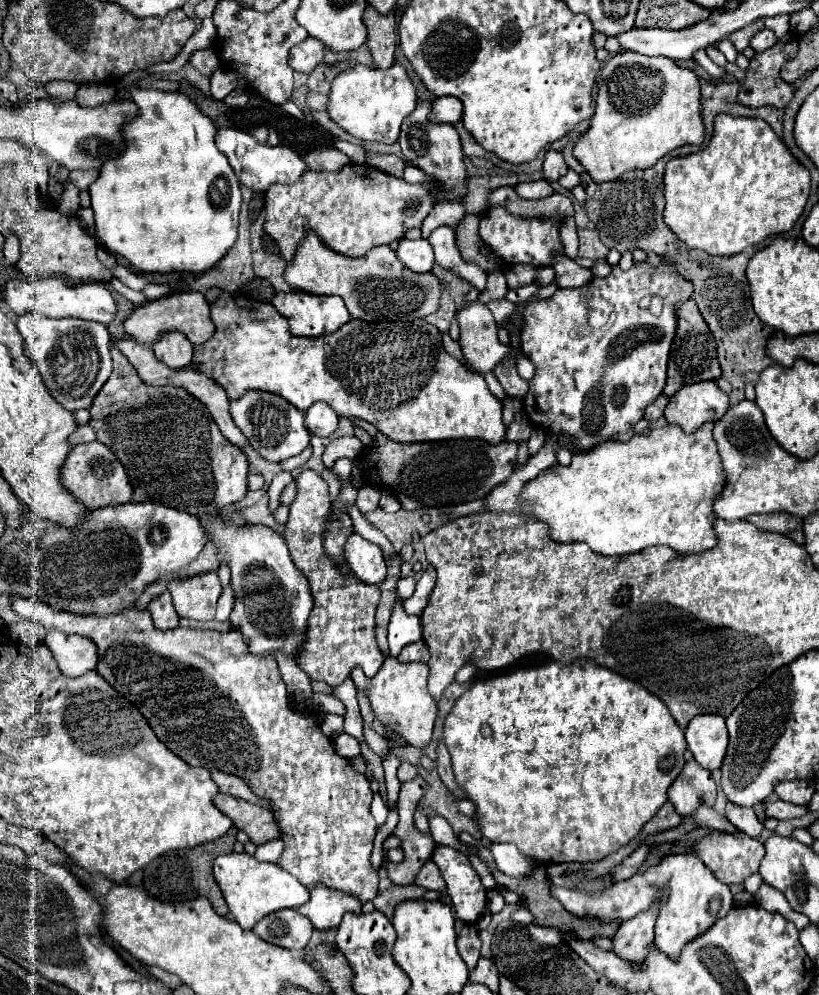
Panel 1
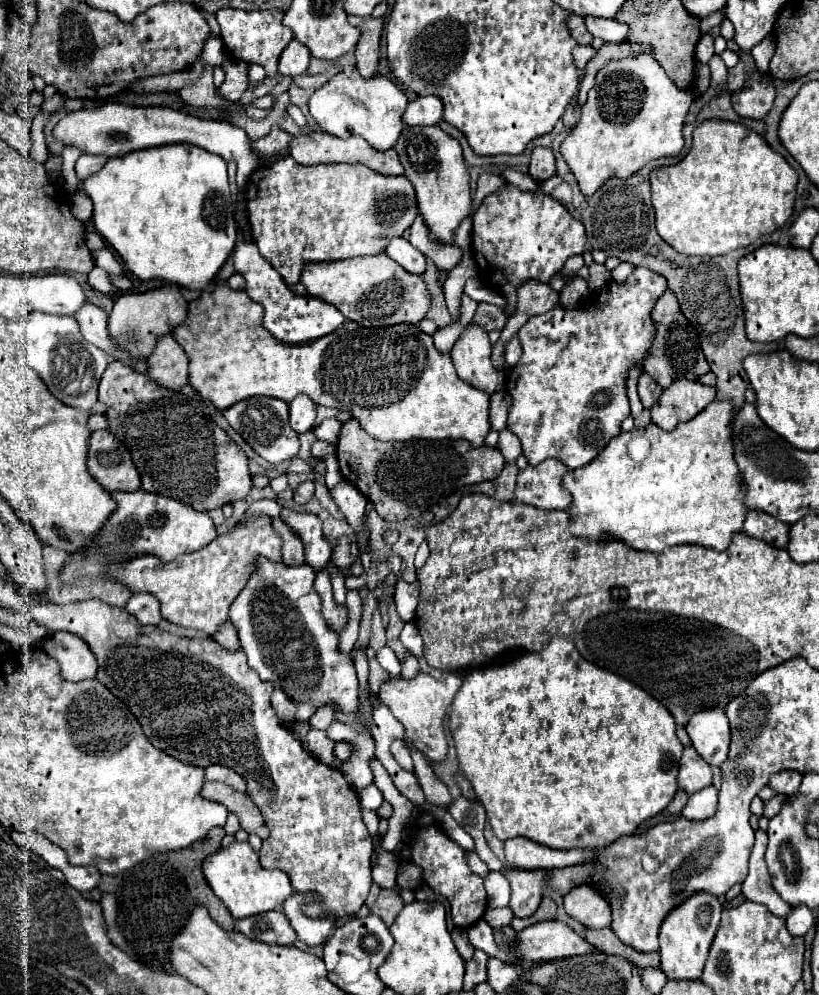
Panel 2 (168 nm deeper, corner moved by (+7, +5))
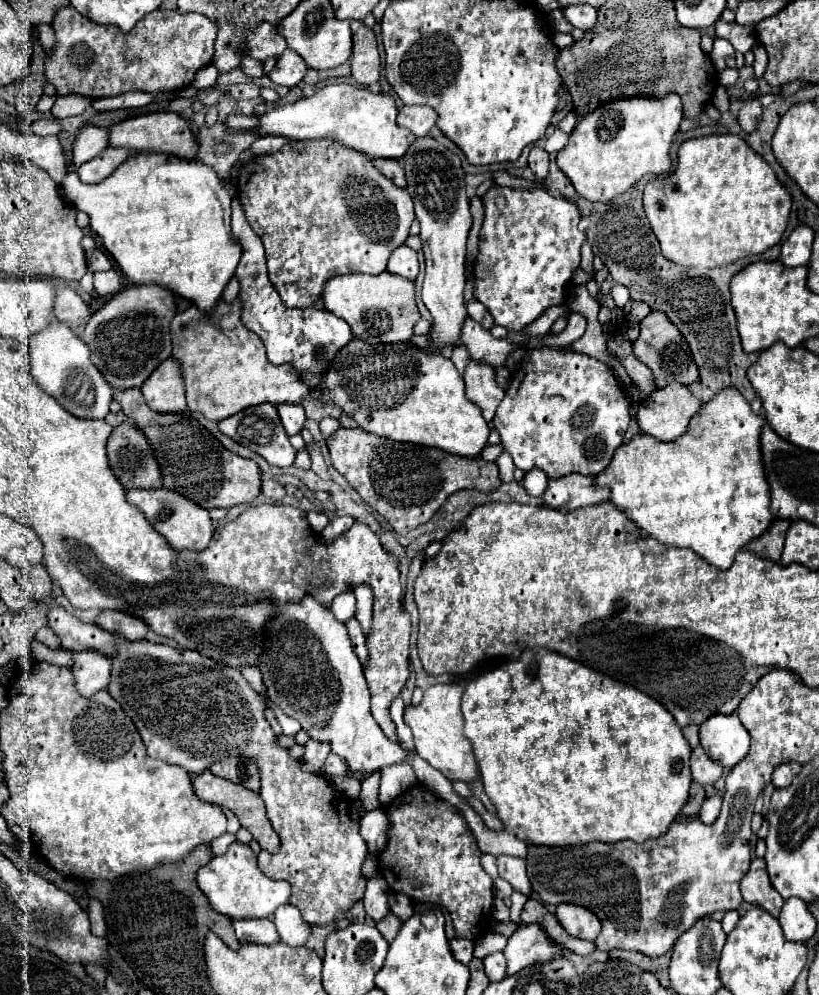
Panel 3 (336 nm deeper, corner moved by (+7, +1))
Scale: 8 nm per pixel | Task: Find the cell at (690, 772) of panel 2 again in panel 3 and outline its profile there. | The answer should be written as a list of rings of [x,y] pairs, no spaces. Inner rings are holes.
[[[698,746],[698,748],[692,750],[690,768],[692,768],[694,780],[698,784],[702,784],[702,786],[720,780],[722,774],[724,774],[724,768],[718,766],[718,762],[714,762],[712,758],[708,758],[708,754],[702,750],[702,746]]]

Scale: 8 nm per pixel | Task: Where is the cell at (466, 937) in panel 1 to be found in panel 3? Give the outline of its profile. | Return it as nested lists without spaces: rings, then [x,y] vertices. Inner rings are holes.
[[[452,938],[450,940],[450,950],[452,950],[452,954],[454,954],[454,958],[458,962],[462,962],[464,966],[468,966],[468,962],[472,960],[474,942],[472,940],[464,940],[464,938]]]

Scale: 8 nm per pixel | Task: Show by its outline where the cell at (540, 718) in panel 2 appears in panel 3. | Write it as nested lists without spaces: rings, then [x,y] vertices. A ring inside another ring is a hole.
[[[542,646],[526,648],[524,662],[514,660],[494,672],[478,676],[464,690],[462,710],[464,710],[464,734],[474,748],[474,756],[478,760],[480,780],[484,784],[484,790],[490,796],[492,804],[496,806],[498,816],[504,822],[504,828],[514,832],[524,842],[534,842],[534,844],[544,844],[544,846],[572,846],[572,844],[586,844],[594,840],[598,842],[620,842],[620,840],[644,842],[648,838],[658,838],[658,834],[666,834],[666,830],[676,820],[682,806],[686,804],[690,782],[692,782],[692,774],[690,774],[692,748],[682,736],[678,722],[674,722],[674,716],[660,702],[654,702],[650,696],[642,694],[640,690],[634,690],[618,680],[612,680],[610,676],[596,674],[594,670],[558,652],[550,652]]]

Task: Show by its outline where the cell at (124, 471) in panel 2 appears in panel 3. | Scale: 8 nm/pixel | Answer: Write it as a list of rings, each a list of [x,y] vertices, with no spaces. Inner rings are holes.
[[[124,422],[114,428],[108,440],[108,460],[126,490],[162,486],[158,460],[134,422]]]

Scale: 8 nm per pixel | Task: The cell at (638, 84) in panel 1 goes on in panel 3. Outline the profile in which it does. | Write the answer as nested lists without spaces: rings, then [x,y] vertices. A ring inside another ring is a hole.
[[[668,94],[662,100],[656,98],[628,98],[602,104],[598,110],[582,116],[570,134],[564,150],[558,152],[556,164],[570,178],[574,190],[590,202],[610,202],[614,196],[624,194],[646,174],[666,174],[670,170],[670,144],[682,122],[682,102],[678,94]]]

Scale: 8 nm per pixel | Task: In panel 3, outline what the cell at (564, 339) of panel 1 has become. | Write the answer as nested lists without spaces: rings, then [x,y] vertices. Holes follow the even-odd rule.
[[[542,348],[526,350],[518,370],[512,372],[512,382],[496,410],[494,426],[516,468],[524,472],[540,468],[556,480],[574,472],[584,476],[600,474],[610,464],[616,448],[622,444],[630,418],[630,402],[620,386],[612,386],[612,370],[608,370],[604,362],[570,350]]]

